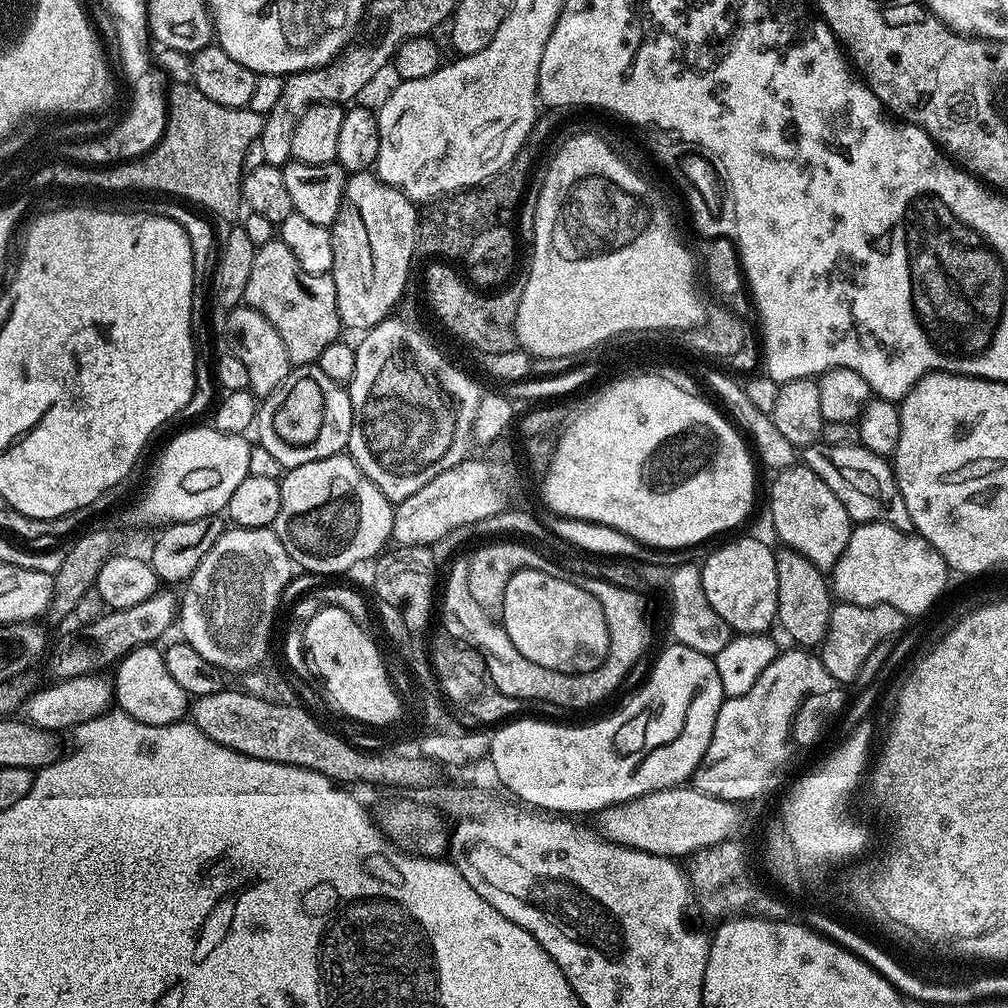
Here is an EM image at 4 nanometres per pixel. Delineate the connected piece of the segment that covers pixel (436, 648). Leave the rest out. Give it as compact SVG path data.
M447 634L440 637L432 644L432 656L430 656L431 669L434 679L442 693L443 699L448 704L452 703L460 712L465 712L472 720L477 720L477 725L499 725L501 722L511 721L519 717L525 701L518 698L510 698L510 694L502 694L498 686L494 686L494 678L490 678L488 663L484 661L484 653L477 648L471 648L469 644L461 644L459 640Z

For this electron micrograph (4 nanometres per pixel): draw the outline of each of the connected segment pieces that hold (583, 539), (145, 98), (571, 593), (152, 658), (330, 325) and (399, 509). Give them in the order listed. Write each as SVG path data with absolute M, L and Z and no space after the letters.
M555 514L549 515L549 517L549 520L546 520L546 527L549 533L551 533L557 541L563 542L585 554L591 554L601 558L623 558L628 562L637 562L636 560L641 560L644 564L653 564L654 567L665 568L665 570L679 568L682 564L700 564L711 554L711 552L718 550L722 546L726 546L730 539L729 533L720 532L717 536L711 536L707 542L702 544L687 544L681 548L652 548L649 544L642 544L640 541L630 538L626 534L622 534L618 530L614 530L605 524L595 524L589 520L579 520L578 518L558 516Z
M144 47L144 64L136 70L122 70L125 81L132 83L136 93L132 96L132 109L124 116L124 124L120 124L105 140L88 138L88 148L76 148L76 156L80 156L77 165L80 166L115 166L126 160L134 160L144 156L162 138L164 127L168 121L168 94L166 80L156 67L154 56L146 56L154 52L146 52Z
M518 570L510 582L506 582L502 623L506 634L510 634L510 642L518 646L518 654L530 658L530 662L538 662L538 666L546 666L546 670L558 670L566 674L589 672L602 666L610 646L610 634L602 606L595 605L592 596L583 596L564 580L552 580L539 571Z
M147 644L141 648L130 650L115 665L114 704L121 712L138 722L146 722L146 726L166 726L185 719L190 708L190 698L174 682L170 670L166 670L163 651L156 644Z
M278 238L257 247L254 270L250 270L243 303L257 308L274 330L278 330L282 346L286 346L286 354L294 366L317 363L322 350L333 344L342 332L331 275L310 274L310 270L302 270L290 246Z
M469 458L451 467L450 470L438 474L437 478L418 490L418 494L410 494L410 498L399 501L394 508L394 522L392 523L392 540L397 545L407 546L409 544L427 544L434 546L443 535L450 533L458 527L468 524L475 525L480 519L499 516L505 511L515 490L518 478L515 468L508 462L502 460L475 460Z

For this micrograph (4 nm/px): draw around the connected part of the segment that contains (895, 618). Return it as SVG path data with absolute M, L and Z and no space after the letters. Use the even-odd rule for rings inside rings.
M843 602L833 603L830 626L823 642L818 646L818 655L822 666L826 666L826 670L837 685L848 684L851 680L858 679L864 663L875 654L876 647L883 640L891 641L897 634L903 633L906 628L904 624L906 624L906 617L898 610L894 610L894 606L885 604L858 606Z

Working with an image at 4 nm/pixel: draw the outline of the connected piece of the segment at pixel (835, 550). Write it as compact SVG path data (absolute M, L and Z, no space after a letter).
M795 464L781 469L770 490L768 508L772 511L772 528L785 548L793 548L798 554L810 558L814 566L830 570L846 550L854 521L842 506L836 494L820 476L805 464Z

